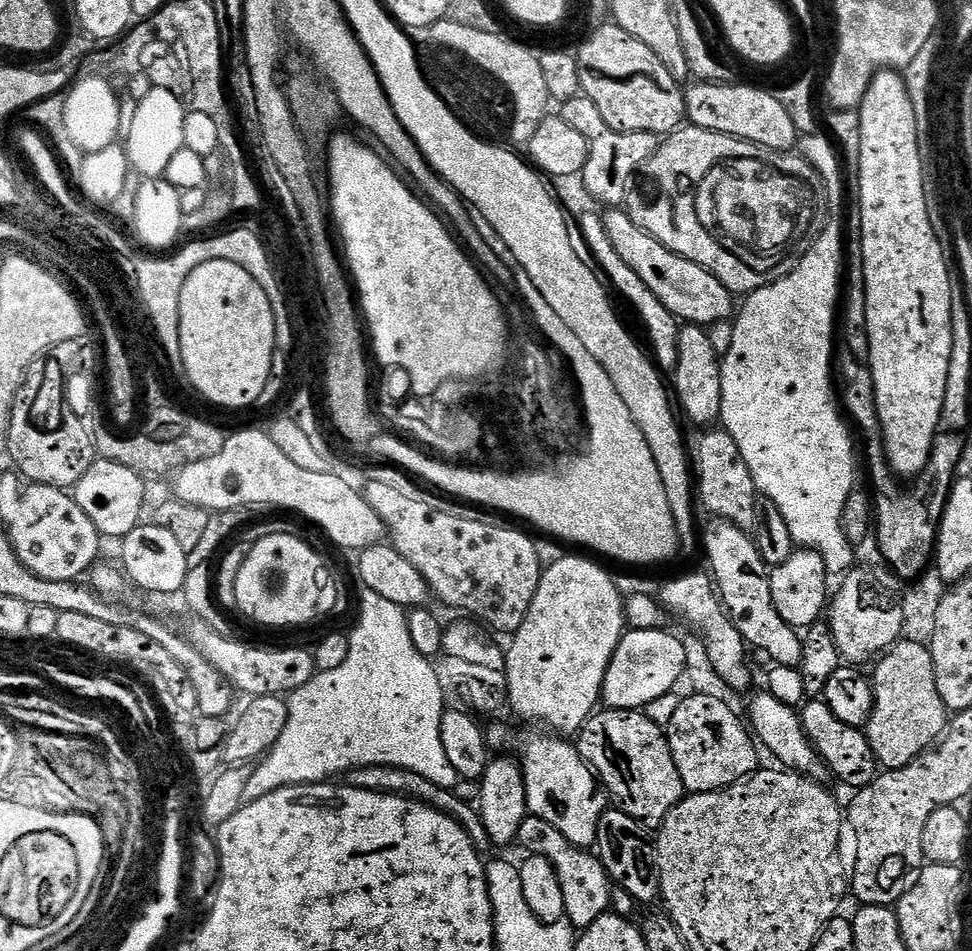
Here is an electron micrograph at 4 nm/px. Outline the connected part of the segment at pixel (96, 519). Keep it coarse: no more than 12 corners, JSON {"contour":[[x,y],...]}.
{"contour":[[97,458],[74,498],[101,537],[141,523],[145,477]]}

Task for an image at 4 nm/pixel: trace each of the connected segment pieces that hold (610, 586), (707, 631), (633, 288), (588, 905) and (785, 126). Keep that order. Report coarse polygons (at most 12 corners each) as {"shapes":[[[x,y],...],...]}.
{"shapes":[[[587,555],[540,574],[507,707],[560,734],[601,703],[625,597]],[[676,576],[658,599],[704,639],[725,689],[744,692],[745,640],[713,581]],[[583,190],[566,203],[599,271],[636,307],[656,367],[675,373],[682,327],[618,258]],[[529,815],[516,835],[525,853],[557,871],[576,930],[612,907],[600,857]],[[693,83],[697,128],[775,152],[798,144],[779,95],[752,84]]]}

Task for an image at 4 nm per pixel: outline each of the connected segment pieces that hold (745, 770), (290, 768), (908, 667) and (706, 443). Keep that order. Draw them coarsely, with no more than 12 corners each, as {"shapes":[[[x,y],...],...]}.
{"shapes":[[[714,695],[681,700],[666,726],[689,793],[761,767],[757,741]],[[365,591],[245,801],[366,766],[457,787],[405,609]],[[901,639],[870,672],[866,729],[901,768],[950,723],[928,644]],[[720,426],[690,440],[709,517],[751,533],[758,497],[738,442]]]}

